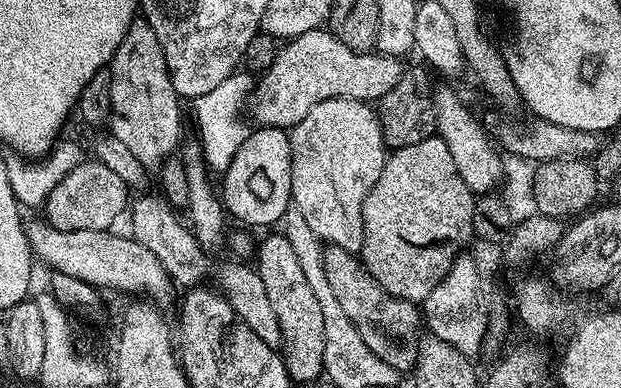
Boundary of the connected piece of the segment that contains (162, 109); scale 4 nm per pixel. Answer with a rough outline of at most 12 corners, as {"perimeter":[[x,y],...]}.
{"perimeter":[[132,24],[111,59],[110,133],[143,166],[176,153],[181,99],[161,40]]}

